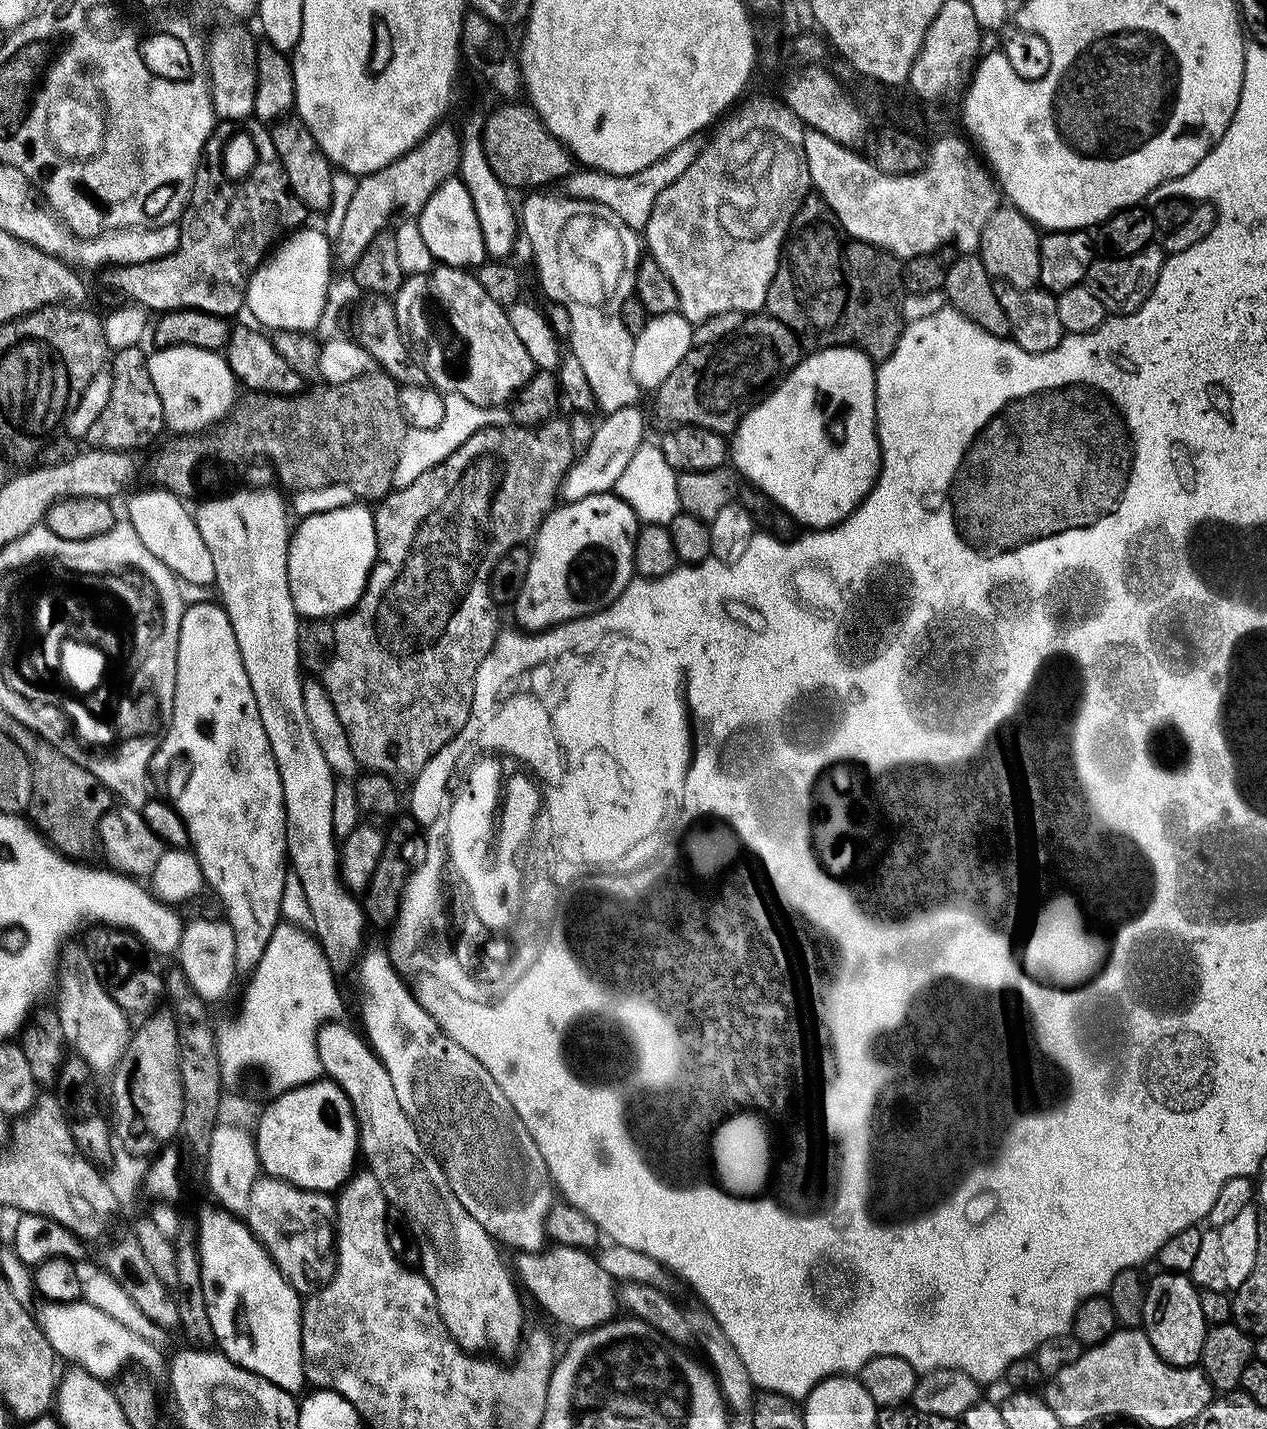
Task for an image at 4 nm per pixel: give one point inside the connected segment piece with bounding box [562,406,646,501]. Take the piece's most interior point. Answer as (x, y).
(596, 469)

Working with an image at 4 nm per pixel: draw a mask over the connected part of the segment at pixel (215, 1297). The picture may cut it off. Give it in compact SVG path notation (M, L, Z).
M219 1206L211 1207L200 1212L198 1243L202 1262L202 1294L206 1294L206 1310L214 1330L215 1347L238 1366L266 1378L266 1382L274 1382L274 1386L293 1394L303 1393L306 1377L302 1354L301 1293L286 1282L256 1233L248 1229L247 1223L239 1215L226 1212Z

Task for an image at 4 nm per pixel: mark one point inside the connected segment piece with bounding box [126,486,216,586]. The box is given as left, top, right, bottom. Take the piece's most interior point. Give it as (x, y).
(167, 527)

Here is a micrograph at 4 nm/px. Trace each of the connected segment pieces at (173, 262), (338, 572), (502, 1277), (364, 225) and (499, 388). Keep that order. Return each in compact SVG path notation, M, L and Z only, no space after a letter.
M252 118L247 121L246 131L256 147L257 163L252 173L239 182L234 182L224 172L224 147L234 131L231 120L221 120L212 129L212 137L206 142L200 162L196 166L196 177L192 192L178 221L180 241L175 252L157 260L147 260L141 264L117 264L107 269L107 287L122 293L129 301L152 314L174 312L177 308L197 308L215 316L232 318L236 311L243 309L248 294L248 283L254 270L271 253L274 245L285 236L296 231L309 219L310 213L304 203L292 193L282 162L276 159L274 142L269 125Z
M355 502L346 508L330 509L325 512L314 513L311 516L303 517L299 521L300 525L293 527L290 532L288 542L288 581L290 582L290 594L294 598L294 606L297 613L304 618L336 618L347 613L356 607L360 600L360 595L364 592L364 587L368 581L372 567L376 565L376 518L373 509L367 503Z
M344 1022L323 1024L316 1045L323 1075L342 1086L346 1098L350 1098L352 1103L356 1125L360 1128L359 1155L378 1178L389 1205L401 1212L410 1226L420 1247L419 1271L423 1272L434 1290L438 1314L449 1334L466 1352L476 1354L481 1348L484 1351L481 1353L491 1354L496 1358L515 1357L522 1347L522 1337L526 1332L524 1312L520 1309L520 1296L516 1293L517 1281L509 1265L508 1268L504 1265L497 1241L493 1240L492 1235L482 1226L478 1226L478 1222L474 1222L474 1218L466 1214L466 1206L462 1206L462 1202L454 1198L454 1190L450 1190L450 1182L442 1166L428 1151L418 1130L414 1130L414 1122L406 1118L406 1110L402 1110L402 1105L398 1103L398 1094L394 1094L394 1082L390 1082L386 1066L376 1057L367 1039L353 1028L347 1028Z
M437 126L428 135L422 137L406 154L402 154L394 162L390 162L382 170L371 172L368 176L361 176L355 181L356 189L344 208L344 217L340 220L340 233L334 236L334 260L344 270L350 270L362 258L362 250L370 246L374 237L385 230L391 229L397 222L419 217L421 210L426 206L430 194L442 186L442 182L453 179L460 170L460 138L461 133L452 128Z
M440 264L431 272L408 276L396 291L394 303L398 326L426 370L428 384L441 393L462 394L462 398L474 402L474 406L499 408L507 405L537 370L530 354L526 354L526 346L522 346L518 334L514 334L514 326L510 326L505 305L494 302L471 271Z

